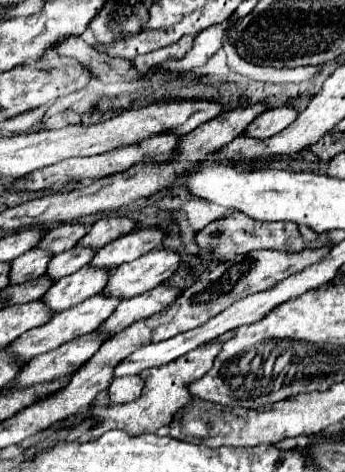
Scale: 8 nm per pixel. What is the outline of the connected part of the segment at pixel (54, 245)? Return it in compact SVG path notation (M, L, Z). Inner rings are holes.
M75 222L75 226L73 226L73 224L71 224L71 226L67 226L67 224L63 226L63 224L61 224L61 226L45 232L45 236L37 242L35 248L43 248L43 250L51 252L53 256L55 256L55 254L61 254L61 252L73 248L73 246L77 244L77 240L79 240L87 230L89 230L89 226L83 226L83 224L77 224L77 222Z

